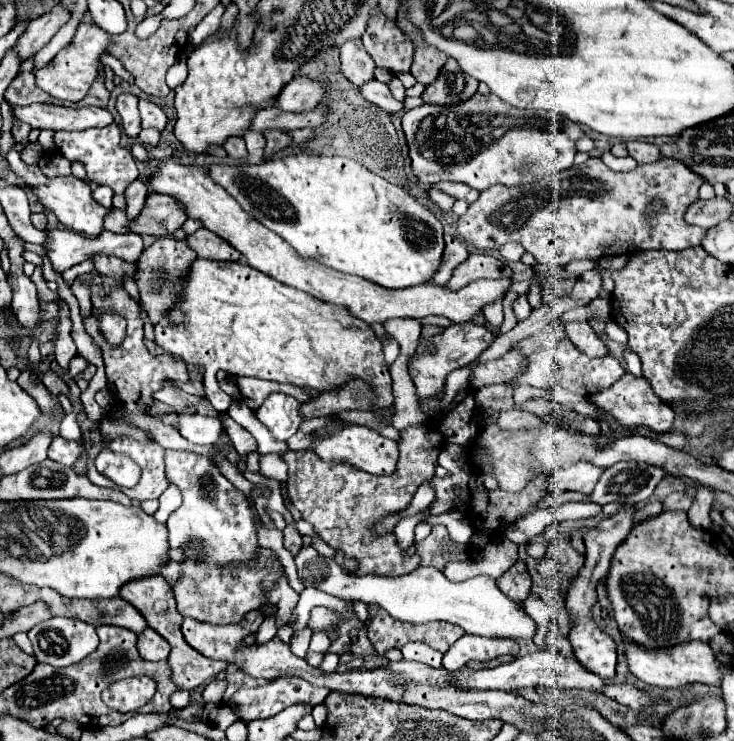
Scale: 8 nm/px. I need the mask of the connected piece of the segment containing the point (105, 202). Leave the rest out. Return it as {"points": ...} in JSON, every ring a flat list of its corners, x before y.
{"points":[[97,186,97,188,91,192,91,196,93,196,95,202,99,202,101,206,111,208,111,198,113,198,113,190,111,190,111,188,107,188,107,186]]}

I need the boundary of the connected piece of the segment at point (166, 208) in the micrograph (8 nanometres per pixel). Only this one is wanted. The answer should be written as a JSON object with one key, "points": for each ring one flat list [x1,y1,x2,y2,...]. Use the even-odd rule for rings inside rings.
{"points":[[149,194,141,214,135,220,129,220,129,230,135,234,153,234,153,236,171,236,187,220,187,214,163,194]]}

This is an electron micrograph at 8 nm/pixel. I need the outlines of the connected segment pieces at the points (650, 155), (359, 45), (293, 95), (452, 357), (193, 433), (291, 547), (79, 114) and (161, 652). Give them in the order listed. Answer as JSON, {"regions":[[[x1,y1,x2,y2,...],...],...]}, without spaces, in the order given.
{"regions":[[[631,140,631,142,627,142,627,152,629,152,629,156,633,156,639,164,653,162,653,160,657,160,657,158,661,156,657,144,643,142,643,140]],[[349,40,341,46,341,74,345,74,351,84,361,86,373,80,373,70,375,62,361,40]],[[297,76,287,86,283,86,273,106,283,112,309,112,321,102,321,96,323,88,317,82]],[[453,324,443,334,435,336,431,340,431,344,435,346,435,352,419,356,409,364,411,378,413,378,413,382,417,386,417,398,427,398,427,396,439,394,441,388,443,388,443,382,445,382,445,376,451,370,473,362,493,340,495,340,495,332,491,328,475,326,475,324]],[[183,414,179,418,179,432,193,444,215,444,223,432,223,424,219,418]],[[287,526,285,530,283,530,283,546,293,554,293,556,297,556,297,552,301,550,301,534,293,530,291,526]],[[29,104,11,106,17,120,29,124,31,128,51,128,51,130,87,130,95,126,107,126,113,116,105,108,65,108,55,104]],[[147,628,137,634,137,648,145,660,165,660,169,656,169,644,153,628]]]}

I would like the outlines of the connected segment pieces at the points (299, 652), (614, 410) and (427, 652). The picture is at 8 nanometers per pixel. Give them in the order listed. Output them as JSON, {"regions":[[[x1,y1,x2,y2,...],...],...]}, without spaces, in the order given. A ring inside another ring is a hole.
{"regions":[[[305,628,297,636,293,636,291,638,291,650,293,650,293,654,299,656,299,658,305,658,307,648,309,648,309,640,311,640,311,630,309,628]],[[625,374,623,378,619,378,607,390,599,390,599,392,591,394,590,400,603,410,611,412,615,420,623,426,645,424,655,432,669,432,673,426,673,420,675,420,675,412,667,404,663,404,659,398,655,398,655,392,649,386,649,382,645,382,645,378,635,378,631,374]],[[409,642,401,648,403,652,403,658,409,660,409,662,421,662,421,664,427,664,431,668,441,668,441,652,425,646,423,642]]]}

